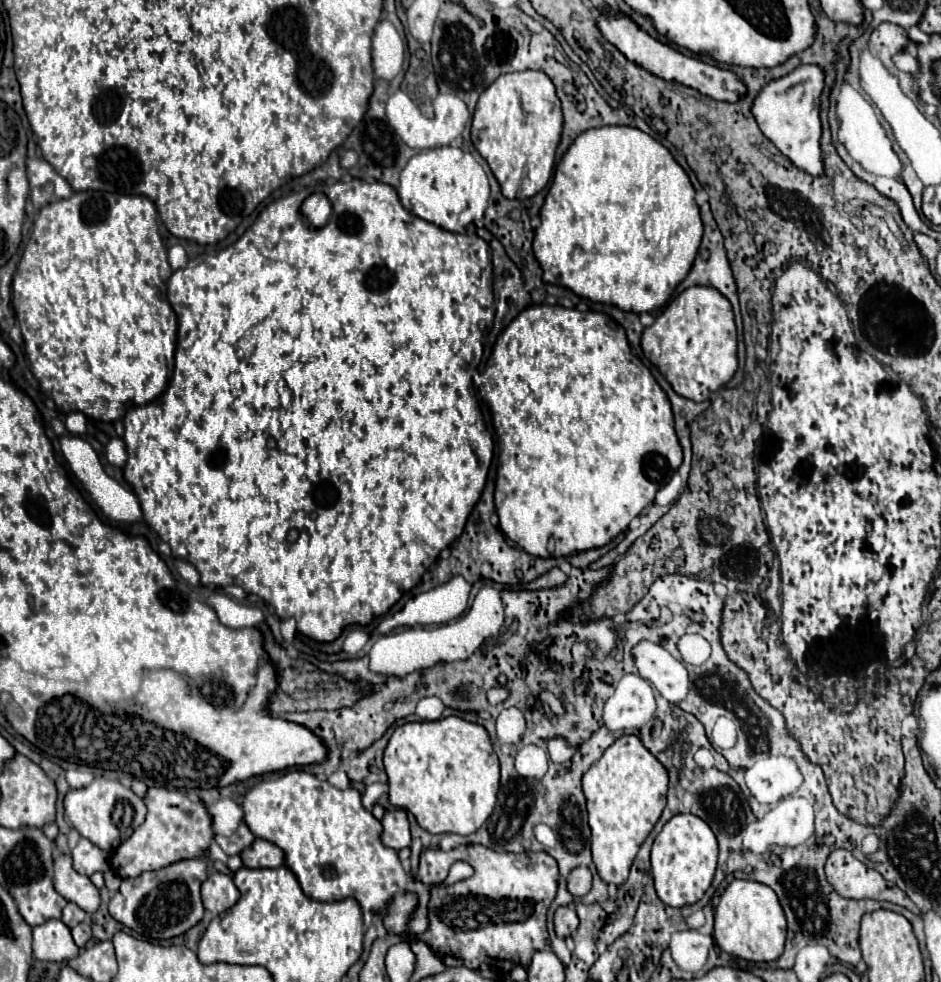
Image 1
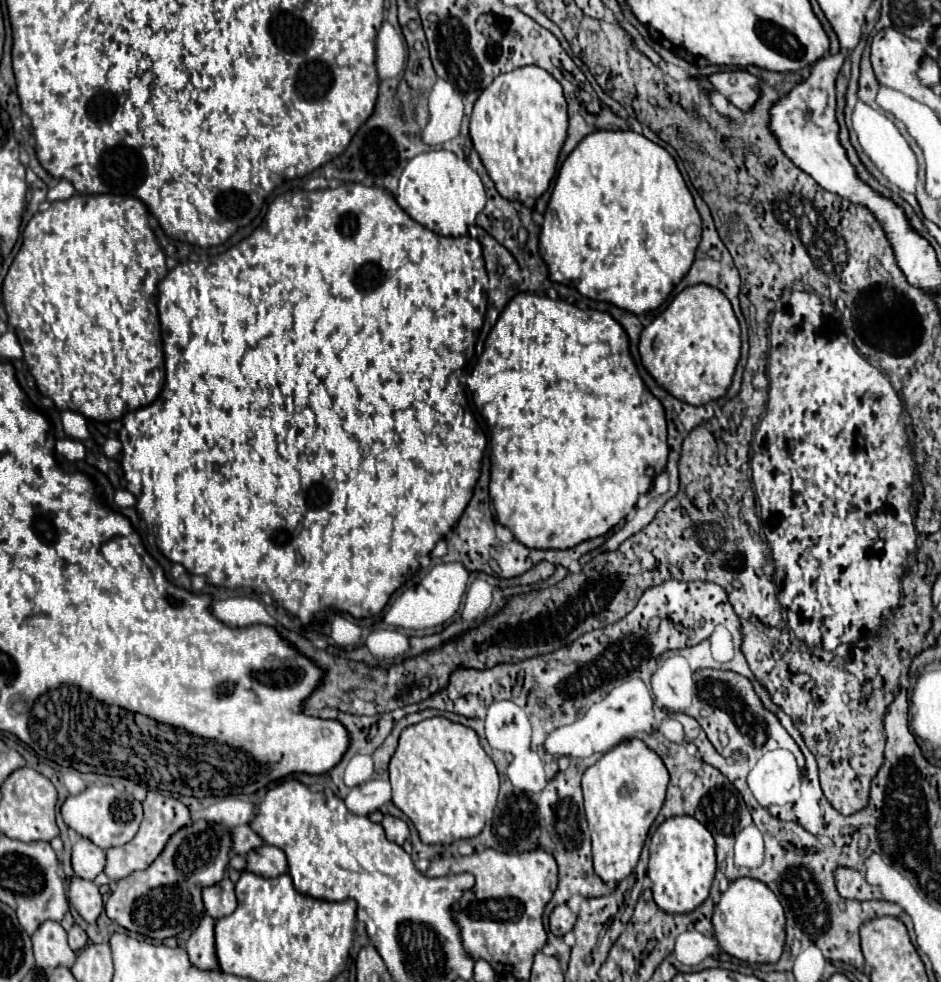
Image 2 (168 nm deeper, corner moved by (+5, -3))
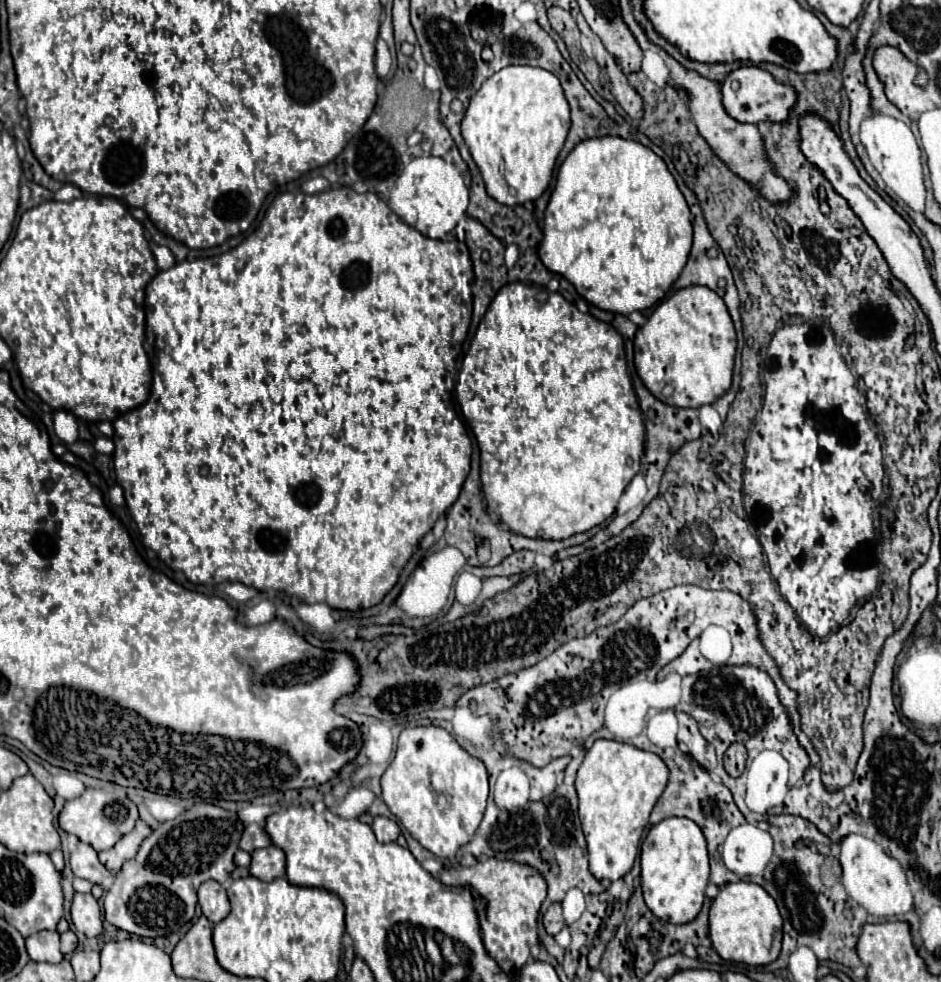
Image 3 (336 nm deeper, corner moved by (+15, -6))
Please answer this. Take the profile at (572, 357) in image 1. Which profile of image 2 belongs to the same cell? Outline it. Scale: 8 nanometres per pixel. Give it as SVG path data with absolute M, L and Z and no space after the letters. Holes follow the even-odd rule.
M517 294L501 312L499 322L489 332L485 340L485 350L477 366L473 368L471 378L466 380L466 386L473 394L475 408L481 412L489 428L489 444L491 444L489 496L493 500L497 520L499 524L503 524L513 532L515 540L527 544L527 548L537 548L537 550L573 548L583 540L591 540L607 534L631 512L639 496L651 490L655 476L665 472L669 446L667 446L667 424L665 424L663 404L659 404L659 400L649 392L649 388L641 380L629 354L627 334L607 312L581 310L563 300L555 302L551 298L537 294Z

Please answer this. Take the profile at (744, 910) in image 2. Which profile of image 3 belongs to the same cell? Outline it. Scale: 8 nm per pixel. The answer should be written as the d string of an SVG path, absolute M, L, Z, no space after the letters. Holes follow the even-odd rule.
M747 881L727 883L713 899L709 913L709 937L715 951L727 961L747 965L773 963L781 951L781 927L783 919L779 915L777 903L761 885Z

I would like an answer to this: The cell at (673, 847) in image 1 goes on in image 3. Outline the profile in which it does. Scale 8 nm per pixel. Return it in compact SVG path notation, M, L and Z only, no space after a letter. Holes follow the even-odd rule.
M669 817L653 825L641 847L641 887L651 913L673 925L693 921L703 907L707 883L709 857L703 831L685 817Z

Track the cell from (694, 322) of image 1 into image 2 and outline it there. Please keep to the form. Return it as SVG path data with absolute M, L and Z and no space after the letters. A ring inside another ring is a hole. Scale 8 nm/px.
M707 284L687 286L673 302L643 328L639 354L655 382L691 406L703 406L725 396L739 362L741 336L733 308L717 288Z

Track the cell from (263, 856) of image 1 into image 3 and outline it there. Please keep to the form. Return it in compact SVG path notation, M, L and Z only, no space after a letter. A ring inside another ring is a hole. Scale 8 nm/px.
M269 845L265 849L257 849L251 853L251 875L261 881L273 881L277 877L285 875L285 861L283 851L275 845Z

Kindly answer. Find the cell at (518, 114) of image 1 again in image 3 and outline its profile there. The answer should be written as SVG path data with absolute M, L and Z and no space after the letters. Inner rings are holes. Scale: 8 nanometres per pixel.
M509 65L493 73L471 97L461 133L483 175L487 193L513 207L539 199L549 187L569 127L569 103L559 79L541 67Z

